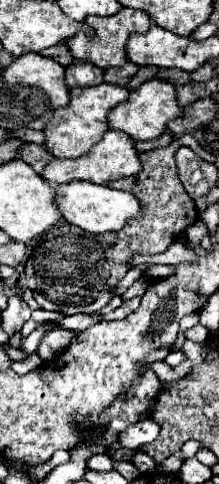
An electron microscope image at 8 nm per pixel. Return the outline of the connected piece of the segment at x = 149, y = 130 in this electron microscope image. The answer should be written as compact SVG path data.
M146 81L138 89L134 89L126 101L118 103L110 113L108 113L108 127L122 131L130 135L134 141L148 141L148 139L158 139L166 131L166 123L174 117L182 115L182 107L176 103L176 89L172 83L166 81Z

